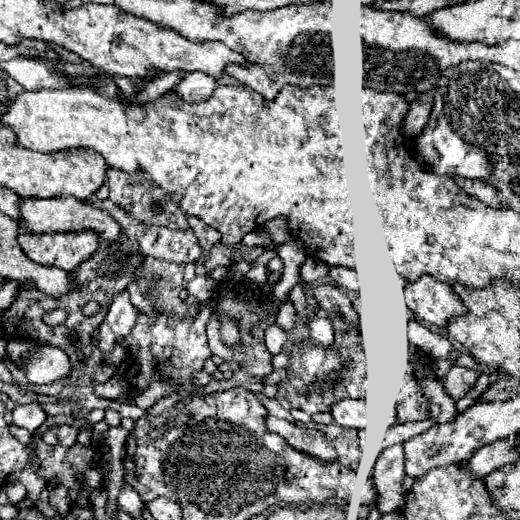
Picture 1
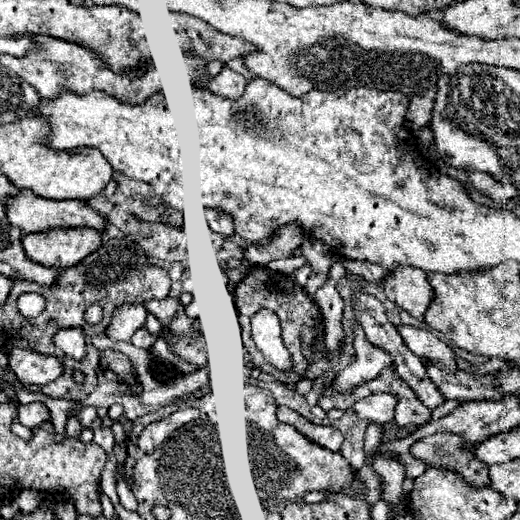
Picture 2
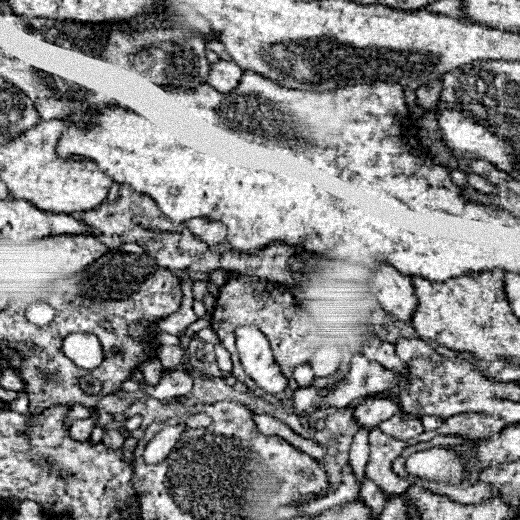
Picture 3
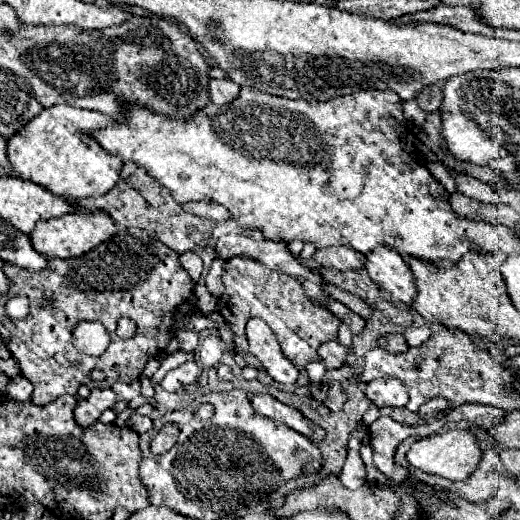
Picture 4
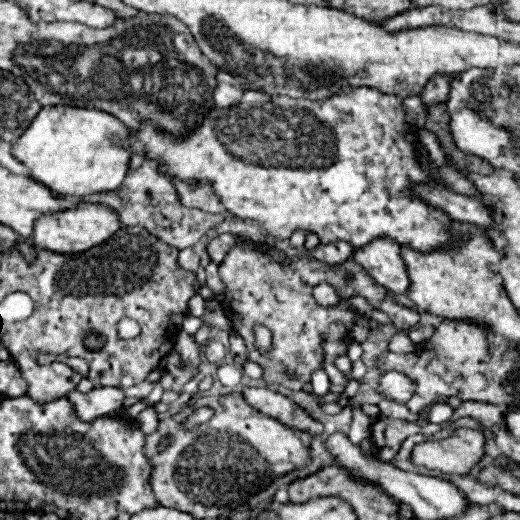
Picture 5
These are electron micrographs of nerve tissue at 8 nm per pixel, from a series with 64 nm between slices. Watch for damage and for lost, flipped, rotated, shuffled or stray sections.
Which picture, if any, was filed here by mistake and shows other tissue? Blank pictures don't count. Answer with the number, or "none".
none

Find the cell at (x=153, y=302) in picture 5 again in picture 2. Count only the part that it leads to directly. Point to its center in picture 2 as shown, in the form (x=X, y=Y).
(x=116, y=275)

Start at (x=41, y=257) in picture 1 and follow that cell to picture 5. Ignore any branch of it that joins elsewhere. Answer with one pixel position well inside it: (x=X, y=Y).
(x=76, y=229)

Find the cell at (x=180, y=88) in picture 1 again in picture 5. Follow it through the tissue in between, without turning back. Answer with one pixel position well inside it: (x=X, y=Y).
(x=225, y=96)

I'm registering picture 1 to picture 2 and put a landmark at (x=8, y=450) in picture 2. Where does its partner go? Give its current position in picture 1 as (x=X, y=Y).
(x=0, y=449)

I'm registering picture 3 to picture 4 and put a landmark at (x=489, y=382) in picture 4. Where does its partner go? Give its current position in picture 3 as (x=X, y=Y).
(x=485, y=391)

